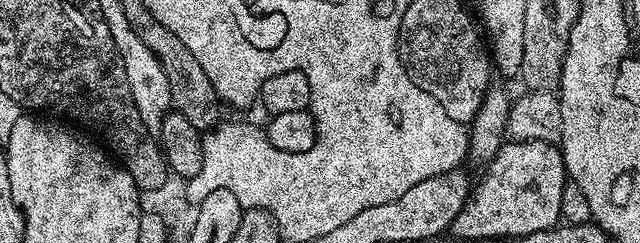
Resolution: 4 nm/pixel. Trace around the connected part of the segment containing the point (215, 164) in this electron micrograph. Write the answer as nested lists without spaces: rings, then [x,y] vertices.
[[[222,121],[203,134],[202,167],[186,183],[186,199],[199,206],[206,199],[207,194],[215,189],[229,189],[243,210],[258,208],[270,212],[272,199],[268,195],[276,195],[276,187],[268,183],[268,179],[304,179],[304,153],[279,152],[270,144],[267,132],[263,128],[256,128],[246,123],[227,123]]]

